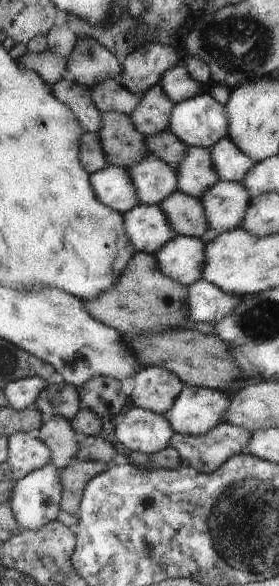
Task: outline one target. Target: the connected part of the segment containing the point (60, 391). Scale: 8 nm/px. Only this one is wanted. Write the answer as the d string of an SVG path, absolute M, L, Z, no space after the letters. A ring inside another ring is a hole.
M62 382L49 385L35 407L43 412L45 420L61 415L72 421L83 408L82 402L80 389Z

